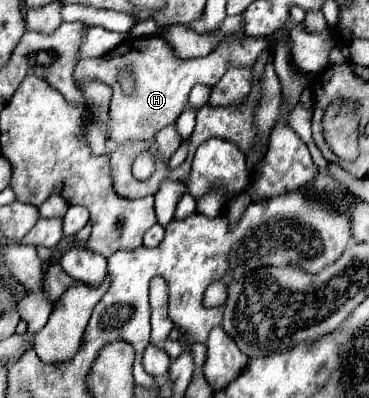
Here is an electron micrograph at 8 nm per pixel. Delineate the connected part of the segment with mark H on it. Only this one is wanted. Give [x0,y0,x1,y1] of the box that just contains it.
[76,36,270,144]

